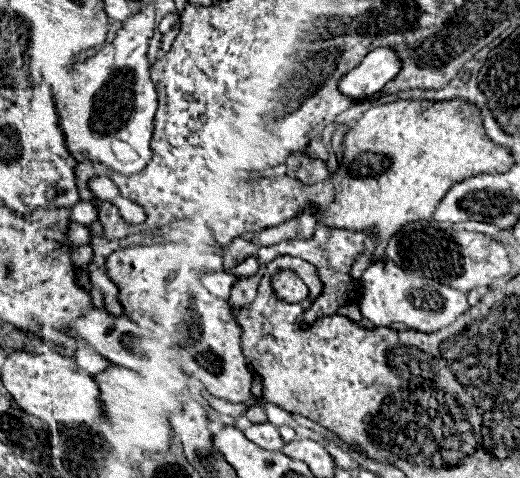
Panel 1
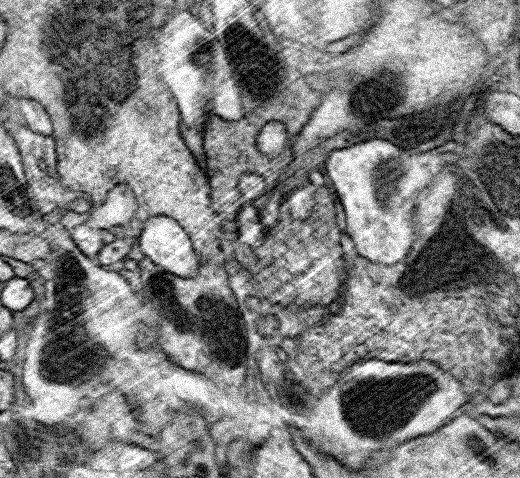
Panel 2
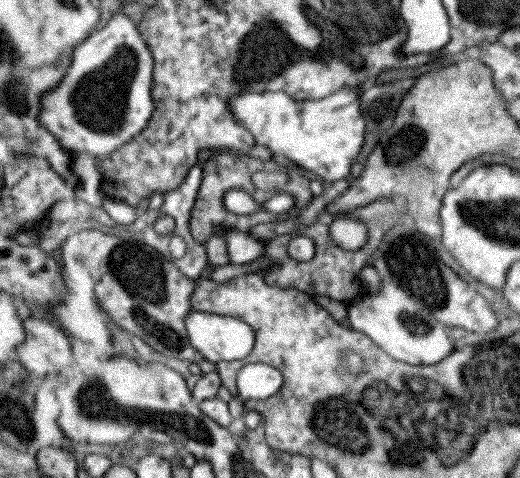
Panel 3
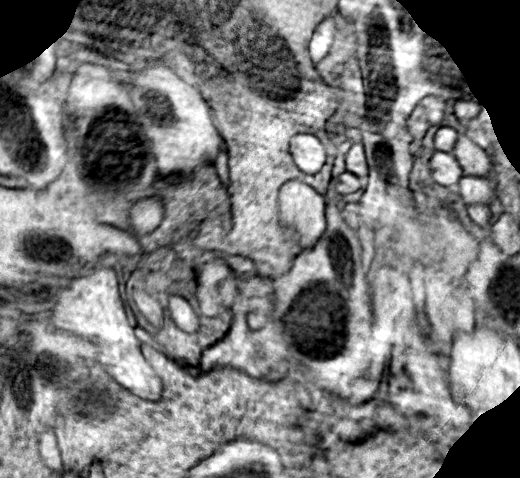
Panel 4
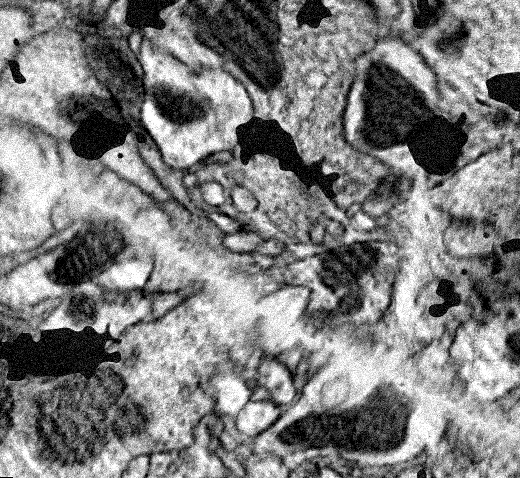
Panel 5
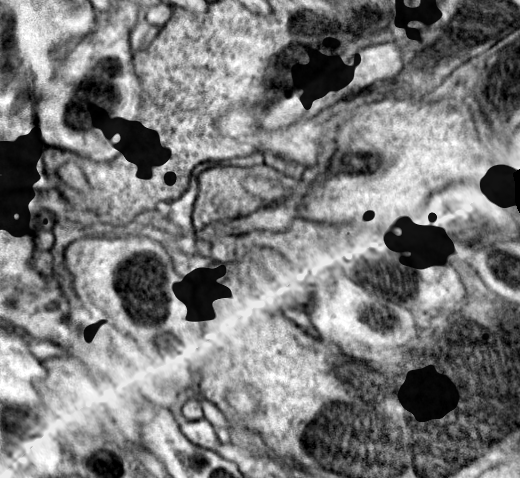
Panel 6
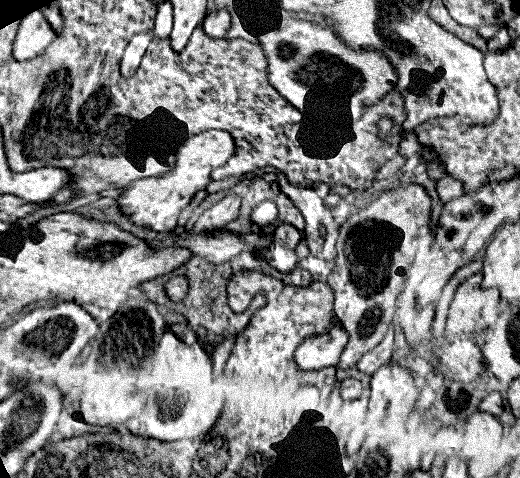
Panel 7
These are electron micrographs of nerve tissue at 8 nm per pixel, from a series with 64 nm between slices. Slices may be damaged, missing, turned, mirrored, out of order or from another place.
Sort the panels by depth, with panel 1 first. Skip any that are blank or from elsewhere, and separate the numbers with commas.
1, 6, 7, 4, 3, 2, 5

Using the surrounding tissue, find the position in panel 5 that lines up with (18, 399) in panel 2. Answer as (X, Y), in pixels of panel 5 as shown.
(420, 463)

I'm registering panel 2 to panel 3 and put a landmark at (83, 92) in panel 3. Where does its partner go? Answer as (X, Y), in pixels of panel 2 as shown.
(387, 427)

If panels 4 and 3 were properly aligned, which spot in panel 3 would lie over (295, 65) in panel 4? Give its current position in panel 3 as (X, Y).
(328, 444)

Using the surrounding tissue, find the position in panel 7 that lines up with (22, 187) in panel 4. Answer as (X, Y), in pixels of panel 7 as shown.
(60, 303)

